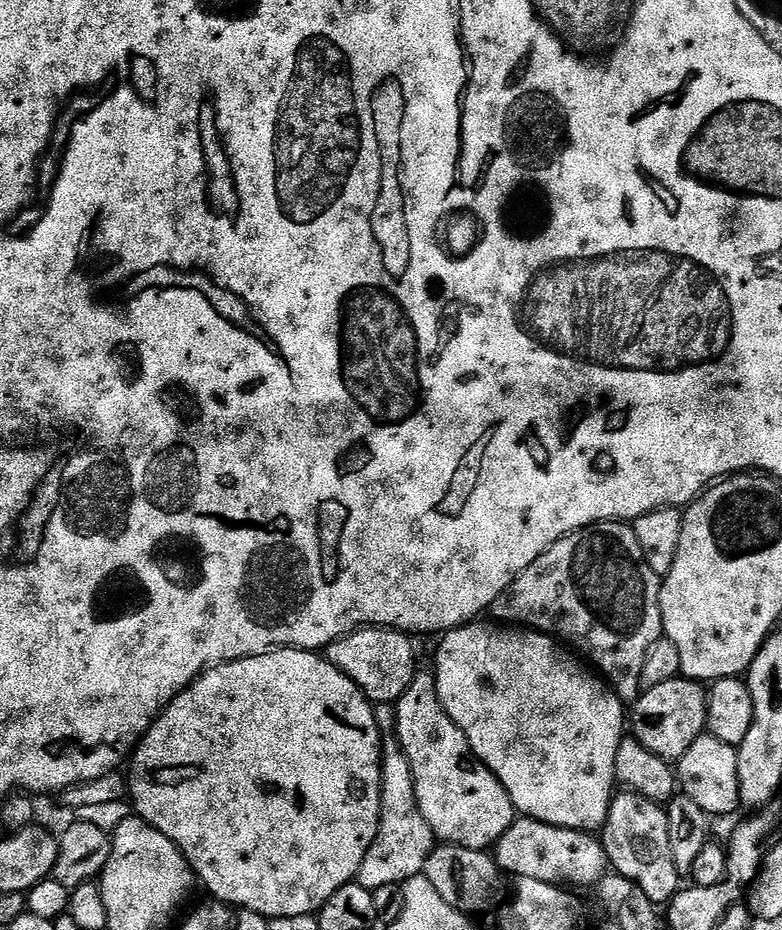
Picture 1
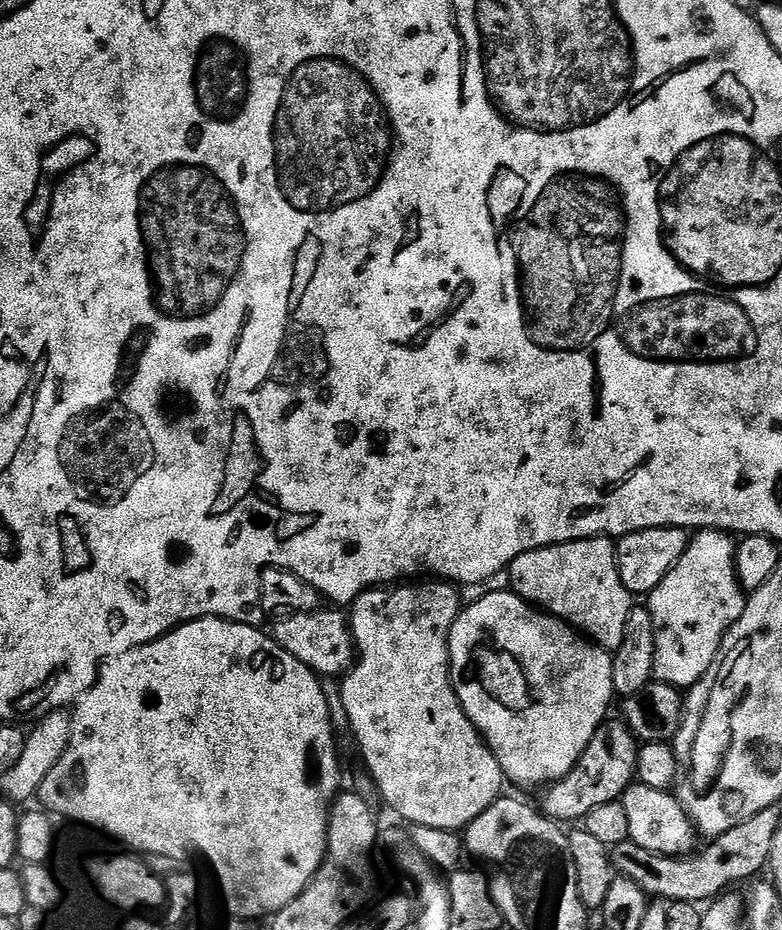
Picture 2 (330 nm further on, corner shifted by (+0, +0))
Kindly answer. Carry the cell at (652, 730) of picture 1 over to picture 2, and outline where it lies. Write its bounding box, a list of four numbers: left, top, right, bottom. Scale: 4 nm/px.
[538,719,641,822]

